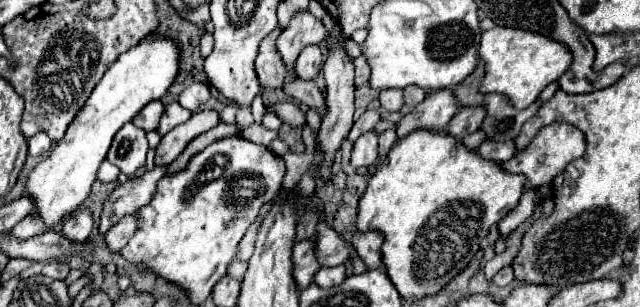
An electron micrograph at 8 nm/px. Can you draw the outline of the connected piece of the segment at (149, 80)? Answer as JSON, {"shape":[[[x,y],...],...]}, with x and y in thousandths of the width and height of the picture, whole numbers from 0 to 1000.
{"shape":[[[233,117],[227,137],[192,169],[180,208],[164,235],[142,313],[120,365],[117,391],[105,417],[102,443],[86,469],[80,502],[61,528],[45,567],[36,638],[52,651],[48,704],[64,710],[70,743],[83,743],[102,704],[117,691],[142,632],[142,606],[152,580],[152,554],[167,508],[177,443],[195,397],[233,332],[248,326],[270,274],[280,221],[280,150],[264,124]]]}

